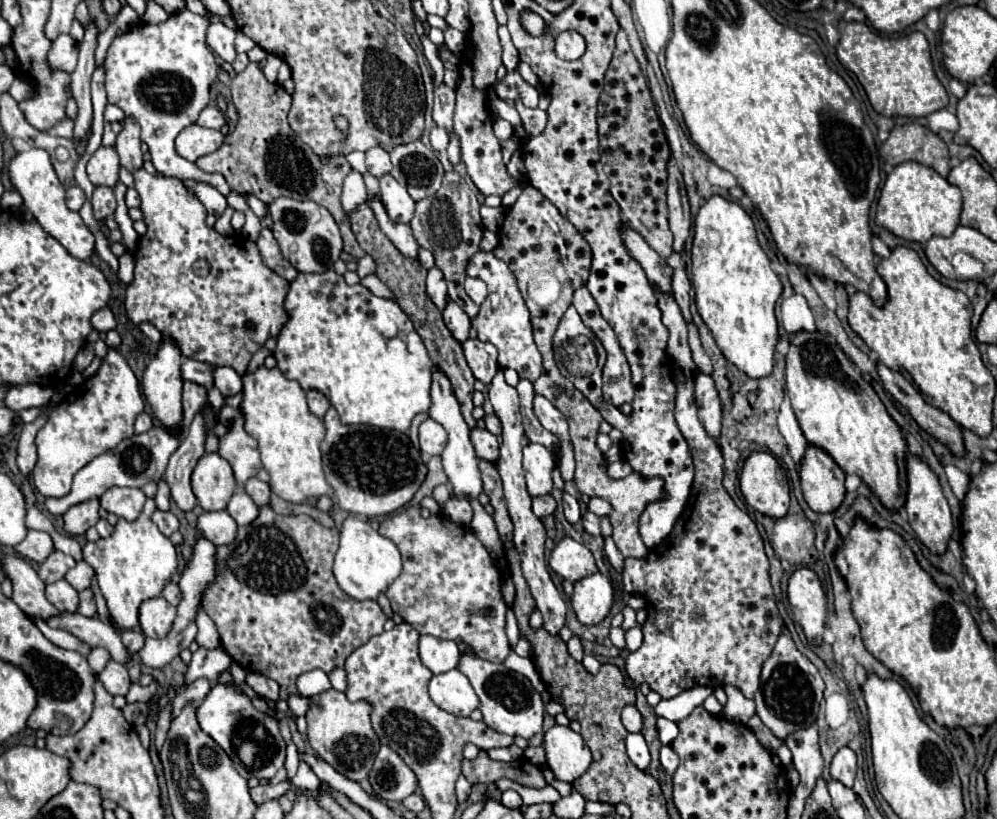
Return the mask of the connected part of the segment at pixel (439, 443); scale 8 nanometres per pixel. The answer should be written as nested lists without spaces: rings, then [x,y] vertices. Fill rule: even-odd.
[[[426,419],[420,425],[420,449],[428,455],[440,455],[446,445],[446,431],[434,419]]]

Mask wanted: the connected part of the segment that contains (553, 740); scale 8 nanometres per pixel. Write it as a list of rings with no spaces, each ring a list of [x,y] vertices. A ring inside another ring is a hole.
[[[554,725],[544,733],[542,745],[546,751],[546,763],[560,781],[572,783],[582,777],[592,763],[592,753],[582,735],[574,733],[570,727]]]

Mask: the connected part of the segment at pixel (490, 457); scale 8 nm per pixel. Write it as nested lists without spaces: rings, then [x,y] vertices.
[[[472,429],[470,431],[470,439],[472,439],[472,445],[476,449],[476,455],[480,459],[486,459],[490,463],[498,463],[498,457],[500,457],[500,449],[498,449],[498,439],[496,435],[492,435],[490,431],[486,429]]]

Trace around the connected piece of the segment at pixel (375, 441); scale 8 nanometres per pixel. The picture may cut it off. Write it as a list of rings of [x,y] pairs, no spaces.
[[[334,407],[324,415],[324,425],[326,437],[320,443],[322,463],[340,509],[368,517],[388,515],[406,505],[426,479],[428,469],[406,433],[370,425],[344,425]]]

